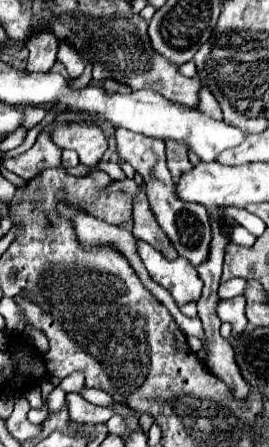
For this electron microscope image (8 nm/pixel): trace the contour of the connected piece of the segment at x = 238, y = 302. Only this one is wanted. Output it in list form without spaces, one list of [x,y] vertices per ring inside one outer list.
[[[237,296],[231,300],[219,300],[217,312],[223,322],[229,322],[233,326],[231,336],[239,336],[241,332],[249,330],[249,324],[245,318],[245,298],[243,296]]]

